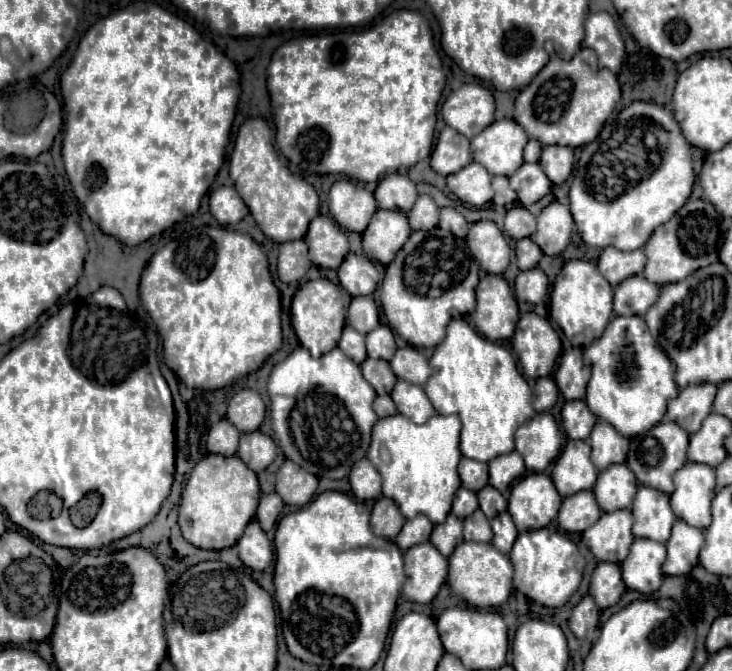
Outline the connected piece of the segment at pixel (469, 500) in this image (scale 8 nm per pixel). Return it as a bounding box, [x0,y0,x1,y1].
[452,486,478,518]

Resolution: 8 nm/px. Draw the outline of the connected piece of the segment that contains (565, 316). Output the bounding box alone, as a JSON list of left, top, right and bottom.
[550,260,614,348]

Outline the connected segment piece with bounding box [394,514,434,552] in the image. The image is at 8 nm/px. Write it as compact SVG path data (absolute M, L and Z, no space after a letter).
M416 516L412 520L406 520L404 528L400 530L400 534L396 536L396 544L400 546L400 550L408 550L410 546L416 546L420 542L428 542L430 540L430 534L432 534L432 528L434 524L426 518L426 516Z

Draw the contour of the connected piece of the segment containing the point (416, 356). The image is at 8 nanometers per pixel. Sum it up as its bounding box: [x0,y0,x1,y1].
[390,346,430,386]

